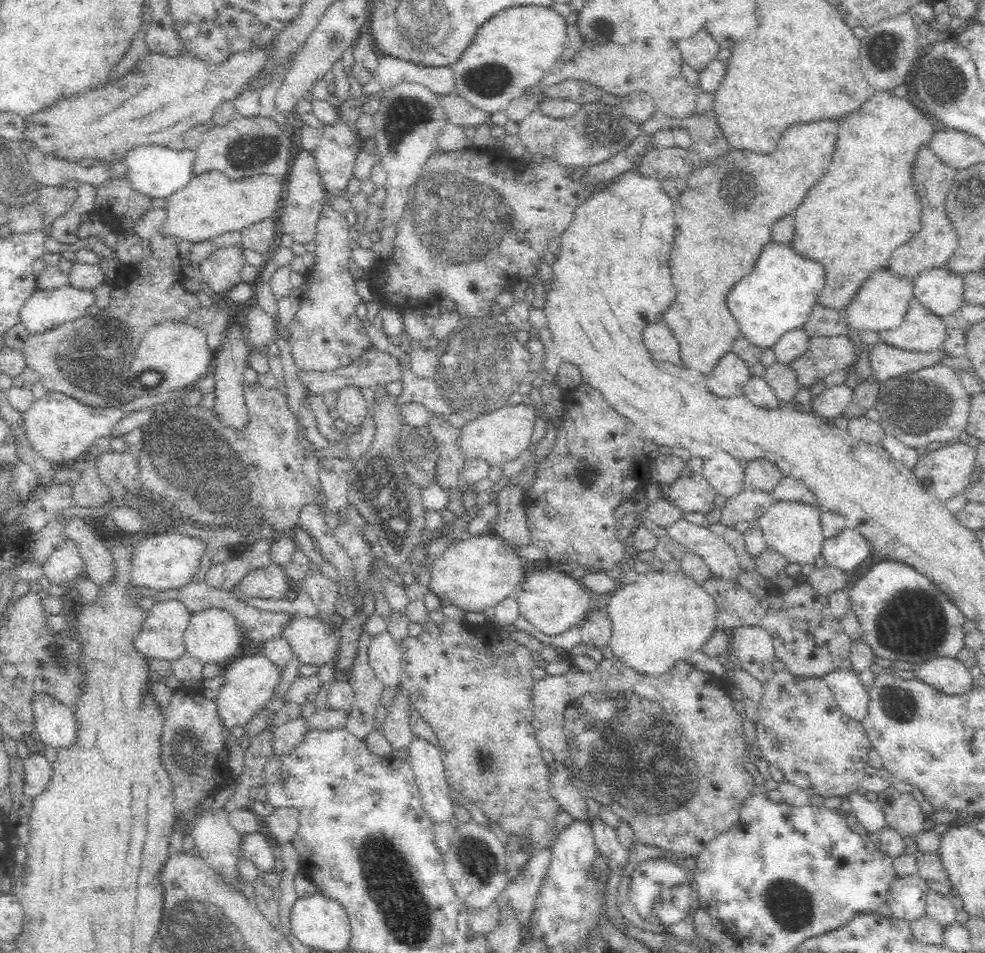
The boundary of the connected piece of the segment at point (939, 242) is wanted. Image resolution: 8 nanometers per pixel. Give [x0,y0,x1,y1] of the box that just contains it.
[887,147,960,278]

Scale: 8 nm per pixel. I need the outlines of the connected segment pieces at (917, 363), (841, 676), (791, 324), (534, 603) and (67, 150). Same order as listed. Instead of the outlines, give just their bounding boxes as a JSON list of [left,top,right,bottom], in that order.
[[869,342,950,382],[823,668,870,723],[728,241,829,349],[515,567,594,636],[22,35,295,163]]

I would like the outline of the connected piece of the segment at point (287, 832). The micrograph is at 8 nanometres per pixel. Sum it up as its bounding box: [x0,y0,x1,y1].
[260,807,299,845]

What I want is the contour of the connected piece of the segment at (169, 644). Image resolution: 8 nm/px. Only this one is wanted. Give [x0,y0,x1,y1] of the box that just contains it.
[136,600,191,661]

